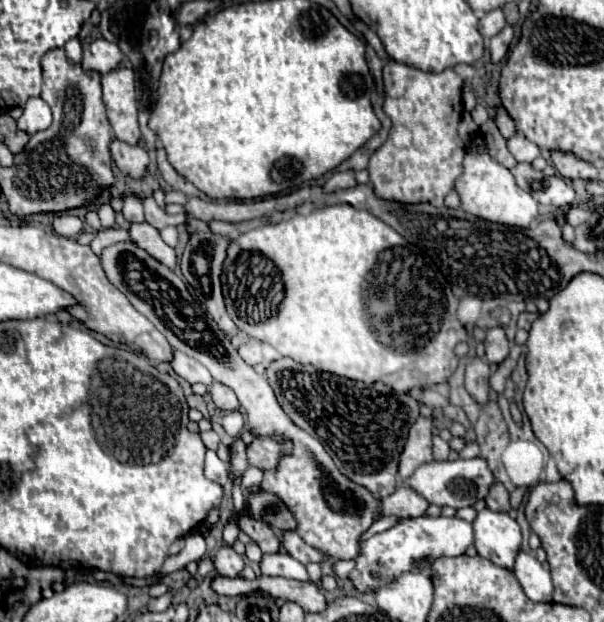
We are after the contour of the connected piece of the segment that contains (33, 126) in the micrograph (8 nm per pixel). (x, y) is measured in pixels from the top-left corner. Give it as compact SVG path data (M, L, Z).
M29 98L25 108L23 108L21 118L17 120L17 124L19 124L19 130L27 132L29 136L39 132L39 130L49 128L51 126L51 108L49 108L49 104L43 98Z

